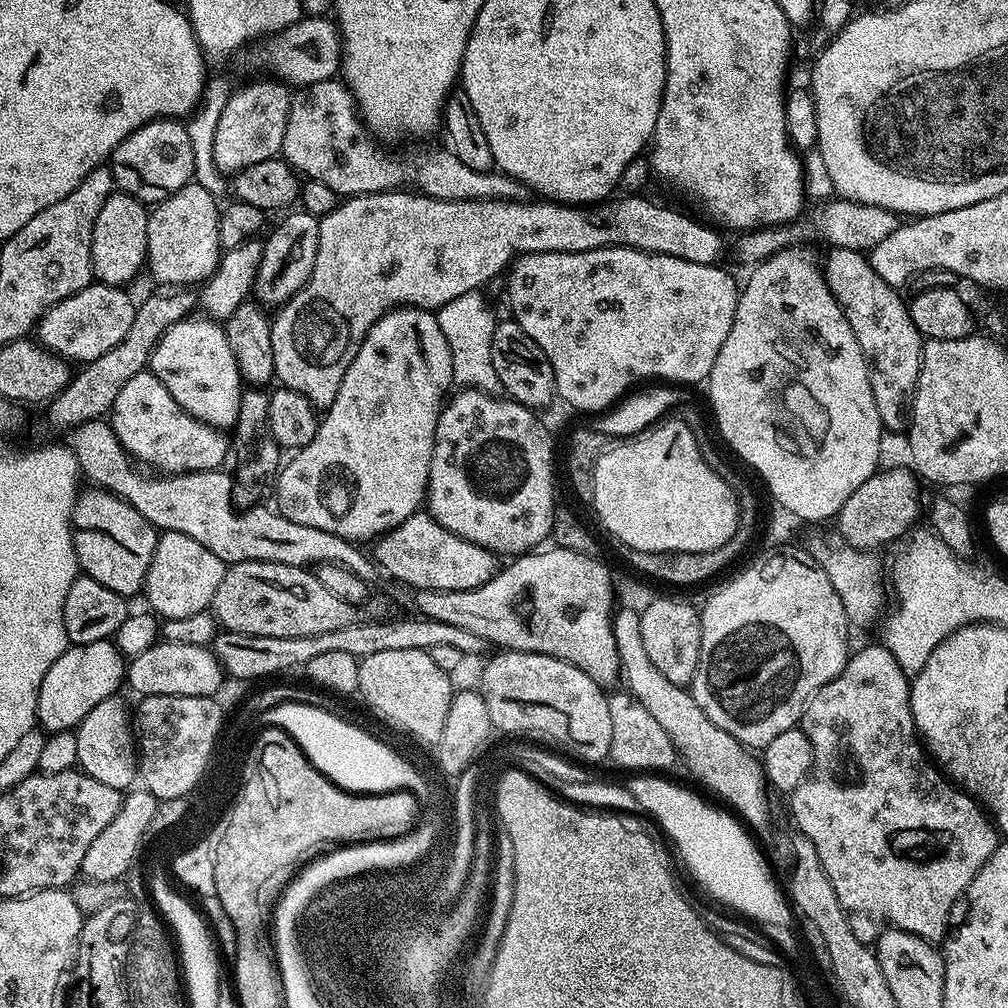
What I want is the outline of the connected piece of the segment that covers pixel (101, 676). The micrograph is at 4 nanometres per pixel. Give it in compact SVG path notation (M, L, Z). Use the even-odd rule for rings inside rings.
M111 639L73 644L46 670L38 690L36 720L45 733L71 732L80 727L82 718L106 698L117 695L126 680L126 658Z

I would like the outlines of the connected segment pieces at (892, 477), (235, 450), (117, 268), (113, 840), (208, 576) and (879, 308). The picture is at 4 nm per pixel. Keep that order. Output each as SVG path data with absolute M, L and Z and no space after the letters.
M905 466L905 468L888 468L885 472L884 469L878 470L870 478L866 478L866 482L862 482L862 486L858 486L858 490L854 490L854 494L850 494L850 498L846 498L846 506L842 506L840 513L834 517L834 525L836 524L841 538L844 539L841 541L847 547L859 548L861 550L876 550L879 544L888 544L891 540L896 539L896 541L899 541L913 527L911 524L919 516L921 519L922 504L920 508L919 483L921 484L921 481L918 479L915 471L908 466Z
M248 386L240 393L240 405L238 406L238 418L235 428L231 429L230 448L236 465L230 468L232 475L232 498L240 506L256 506L261 503L264 495L273 491L277 475L282 467L282 449L276 443L274 434L270 434L270 402L269 393L256 386Z
M114 190L102 202L98 218L94 218L94 234L90 242L92 275L99 283L128 286L145 267L148 259L149 209L138 198Z
M143 786L129 791L121 799L120 809L118 814L114 814L114 820L106 826L106 830L102 830L102 834L98 834L98 838L94 838L90 850L86 850L86 858L82 858L80 876L93 884L123 881L136 864L136 855L140 852L140 843L148 836L148 828L157 819L156 807L157 799Z
M160 532L154 558L150 558L150 566L146 570L142 596L148 599L147 607L164 620L207 612L212 607L214 590L218 590L224 577L225 567L224 561L210 554L202 542L194 542L194 538L186 534Z
M829 247L827 251L822 259L824 281L844 311L846 322L850 322L850 330L854 330L854 338L858 338L858 346L862 346L864 356L868 359L868 371L872 373L870 386L874 390L874 406L878 406L880 423L887 431L889 428L892 432L903 433L910 423L910 409L912 399L916 396L925 338L914 326L905 298L903 300L901 293L878 275L878 270L874 270L865 253L834 247Z

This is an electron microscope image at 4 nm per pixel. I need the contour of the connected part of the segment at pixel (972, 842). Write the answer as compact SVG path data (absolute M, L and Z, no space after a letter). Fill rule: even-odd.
M879 643L876 644L868 644L857 652L855 649L849 655L842 674L838 674L838 678L826 682L826 686L819 688L804 707L798 726L804 731L806 738L810 738L810 746L814 750L814 762L811 776L803 780L790 794L792 820L796 823L795 831L808 839L814 846L814 850L818 850L818 862L822 862L822 870L826 870L826 878L830 878L830 886L834 886L834 894L838 894L838 902L842 902L844 909L852 915L852 929L863 944L871 945L885 926L901 928L929 942L940 942L943 941L950 927L952 907L956 903L956 907L961 903L978 870L982 870L990 854L994 854L998 843L998 829L992 817L981 805L977 804L967 792L958 790L957 785L949 782L945 773L935 763L930 762L912 717L912 689L909 673L904 672L902 666L898 666L898 660L894 658L894 654L890 654L888 648Z

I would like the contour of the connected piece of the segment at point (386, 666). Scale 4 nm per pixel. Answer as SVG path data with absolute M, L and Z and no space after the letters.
M382 650L382 654L370 654L360 660L359 695L364 696L368 708L384 724L421 740L424 744L436 746L440 743L443 726L446 725L447 711L450 710L454 689L449 673L438 670L434 658L422 650Z

